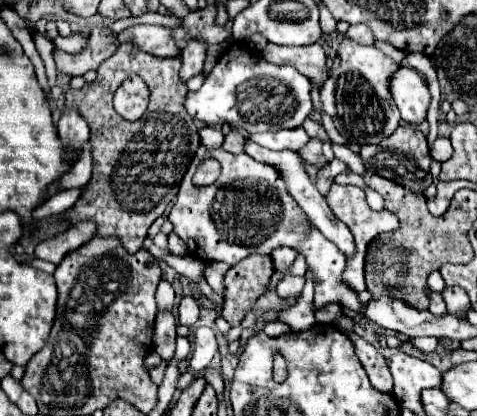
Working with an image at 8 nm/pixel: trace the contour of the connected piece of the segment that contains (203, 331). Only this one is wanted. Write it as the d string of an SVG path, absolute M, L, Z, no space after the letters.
M197 327L194 329L195 349L190 356L189 366L195 372L205 370L216 351L218 352L218 343L212 329L208 327Z

